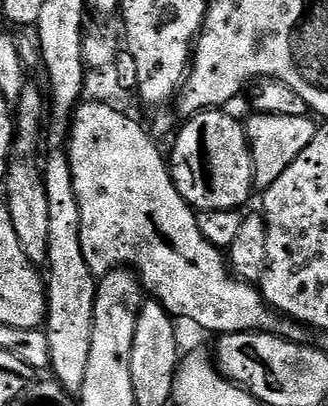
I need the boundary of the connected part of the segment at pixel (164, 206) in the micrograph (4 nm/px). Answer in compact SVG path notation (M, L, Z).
M82 101L72 123L71 123L71 161L73 163L73 179L75 180L75 196L79 200L79 212L81 213L81 243L83 244L83 256L87 260L87 268L91 268L91 272L98 276L104 276L118 268L132 268L142 287L146 291L149 290L156 302L172 314L174 319L181 320L186 318L189 322L194 322L201 330L210 330L213 336L222 334L238 334L239 332L247 332L248 330L263 330L266 334L277 334L280 338L286 338L292 342L304 343L307 334L306 327L300 322L292 321L284 316L279 316L273 307L268 306L265 298L261 295L260 289L256 285L248 282L242 282L241 279L233 275L233 271L229 269L229 263L226 255L217 247L212 246L203 236L203 232L199 232L199 224L197 223L198 211L194 210L183 200L183 196L175 188L173 176L171 173L170 163L161 155L161 150L156 146L154 135L148 129L145 130L133 118L128 118L121 110L116 110L113 106L108 106L105 102L89 102Z

